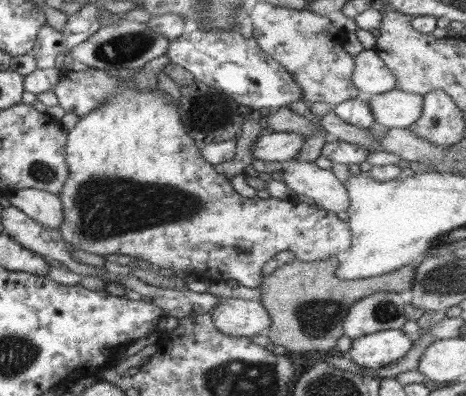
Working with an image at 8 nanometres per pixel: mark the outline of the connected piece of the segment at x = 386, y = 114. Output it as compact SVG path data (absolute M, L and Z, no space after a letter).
M397 89L371 96L367 102L375 121L387 129L407 128L423 112L423 95Z

